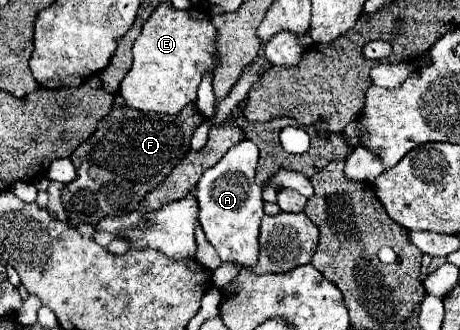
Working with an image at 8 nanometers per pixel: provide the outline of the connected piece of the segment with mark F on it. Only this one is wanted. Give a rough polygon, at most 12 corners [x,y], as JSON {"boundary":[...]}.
{"boundary":[[117,93],[69,157],[69,225],[135,211],[205,117],[129,109]]}

